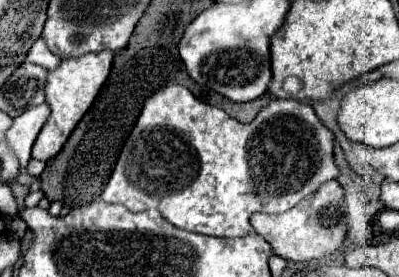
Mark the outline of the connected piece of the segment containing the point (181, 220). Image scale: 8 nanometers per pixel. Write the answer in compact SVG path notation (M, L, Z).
M168 85L146 99L138 121L126 139L108 185L102 191L106 203L118 203L130 211L158 209L178 229L210 237L248 235L252 213L282 213L314 193L322 183L338 177L334 163L334 133L322 125L312 105L296 99L272 99L258 117L244 125L222 109L198 101L186 87Z

